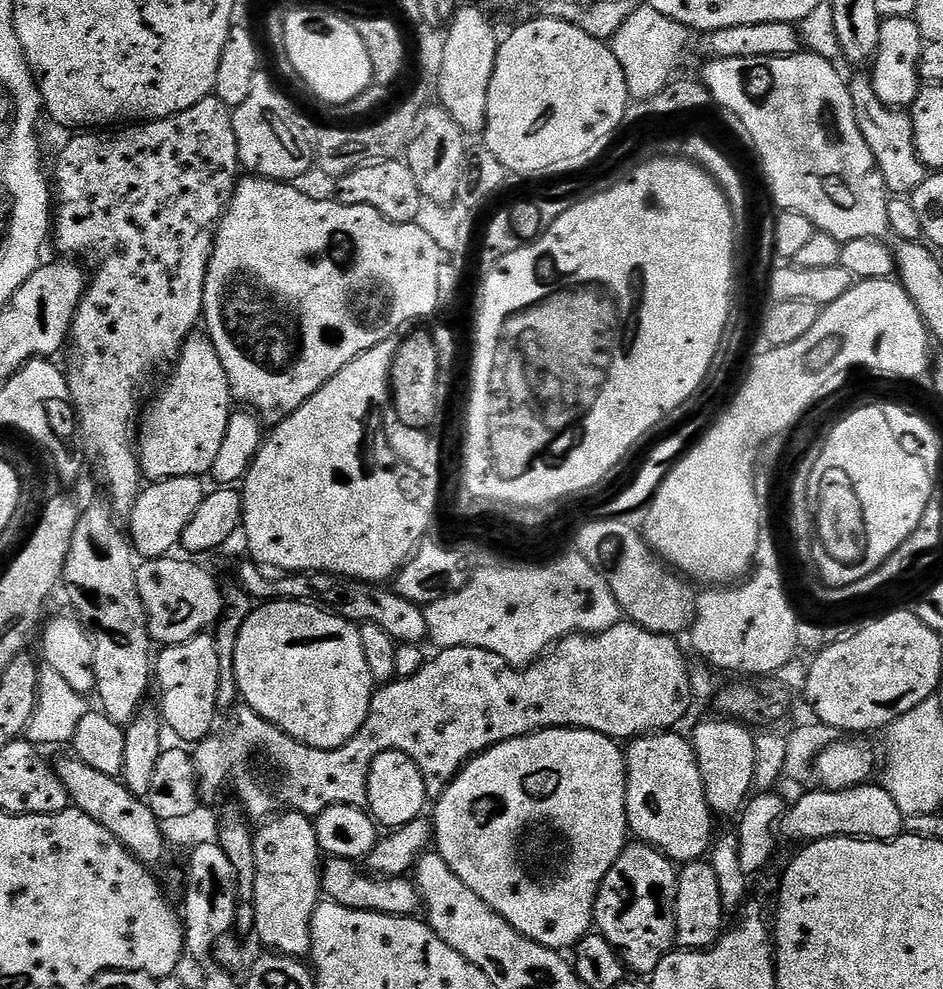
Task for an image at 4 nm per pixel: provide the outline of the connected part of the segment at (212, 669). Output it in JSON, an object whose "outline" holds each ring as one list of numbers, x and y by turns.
{"outline":[[208,634,196,636,190,642,165,647,157,655,154,674,157,685,165,691,160,702,161,717,167,726,188,746,195,746,213,733,220,681,220,659,215,639]]}

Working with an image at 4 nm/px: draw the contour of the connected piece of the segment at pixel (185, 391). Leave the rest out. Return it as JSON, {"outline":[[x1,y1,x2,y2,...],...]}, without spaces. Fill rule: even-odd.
{"outline":[[207,335,189,336,180,355,176,357,172,370,172,377,161,390,160,397,143,409,142,423,138,428,140,470,152,482,183,476,207,477,218,458,218,449,222,447,222,438,226,438,226,426,234,411,234,397,226,378,226,370,222,370,222,362]]}

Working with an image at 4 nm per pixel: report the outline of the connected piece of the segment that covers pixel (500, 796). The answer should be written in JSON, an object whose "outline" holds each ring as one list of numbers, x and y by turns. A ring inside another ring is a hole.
{"outline":[[544,728,541,732,532,732,528,736,519,736,486,749,480,755,473,757,460,769,449,782,444,793,435,801,436,816,434,815,434,848,446,862,486,906,490,906,514,930,518,930,526,938,538,942,546,948,557,950,575,949,576,943,589,935,594,928,594,913,596,911,596,895,600,884,610,874,610,866,618,862,630,840,628,827,628,811,626,810,626,790,628,789,628,765,626,752,617,741,608,736,598,734,589,728]]}

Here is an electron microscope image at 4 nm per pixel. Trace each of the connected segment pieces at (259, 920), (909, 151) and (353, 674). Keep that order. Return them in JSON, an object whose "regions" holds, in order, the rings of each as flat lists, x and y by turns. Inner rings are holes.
{"regions":[[[285,810,263,821,254,842,254,936,273,953,304,958,312,951,312,915,322,899,322,853,313,821]],[[871,75,851,77,848,89,852,95,862,138,866,138,866,146,870,146,874,154,876,165,880,167,880,173,889,193,910,194,918,186,922,186,926,169,924,163,920,161,920,155,916,153,911,115,907,111,886,106,886,102,882,102,882,98,878,98,874,90]],[[270,600,253,607,238,634,234,674,239,699,247,707,281,728,296,743,327,752,341,748,358,733,366,722,374,693,370,666,366,666,366,654,362,654,359,627,329,609,302,600]]]}

